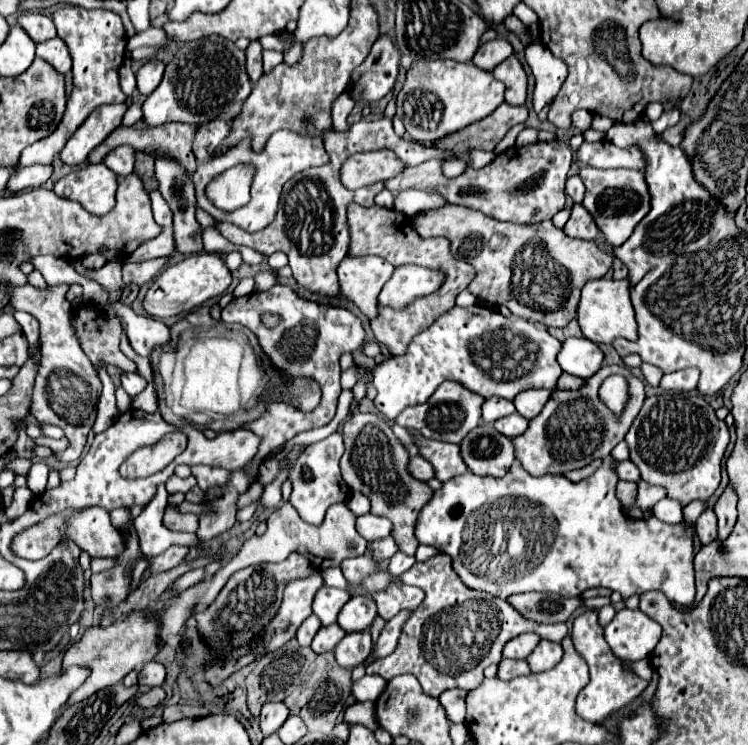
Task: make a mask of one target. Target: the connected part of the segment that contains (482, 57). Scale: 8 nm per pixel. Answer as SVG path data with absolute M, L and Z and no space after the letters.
M496 37L496 39L478 47L478 51L472 57L472 63L486 69L486 71L492 71L498 63L502 63L510 55L512 55L512 45L506 39Z

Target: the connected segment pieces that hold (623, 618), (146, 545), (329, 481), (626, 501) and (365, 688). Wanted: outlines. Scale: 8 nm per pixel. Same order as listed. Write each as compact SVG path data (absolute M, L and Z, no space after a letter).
M622 609L604 627L604 637L610 649L622 661L638 661L648 657L658 645L660 635L662 627L640 609Z
M160 485L156 494L142 510L140 517L136 517L134 527L140 537L140 553L144 557L152 557L152 555L158 555L160 551L166 551L170 543L184 543L184 545L192 545L200 549L200 541L196 539L196 535L176 533L164 526L163 515L168 502L165 485Z
M332 433L324 441L308 445L304 449L304 455L300 455L300 459L296 461L296 465L294 465L292 473L290 473L292 495L290 495L288 503L310 525L320 525L324 521L326 509L330 505L334 505L334 503L342 503L346 499L346 495L348 495L348 485L344 483L344 479L340 475L340 465L338 465L342 453L344 453L342 435L340 433Z
M618 481L616 497L620 499L620 503L622 503L624 507L632 507L634 501L636 501L636 483L630 483L630 481Z
M364 675L352 687L352 697L356 701L376 701L386 689L386 681L378 675Z

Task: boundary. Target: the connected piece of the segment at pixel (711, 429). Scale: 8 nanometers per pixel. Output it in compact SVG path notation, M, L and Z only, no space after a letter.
M666 391L662 395L648 397L626 435L626 443L630 447L630 461L640 467L642 479L652 485L664 487L668 491L668 497L680 501L682 507L696 499L708 501L708 497L718 489L720 463L728 441L730 435L726 423L716 419L714 409L698 391Z

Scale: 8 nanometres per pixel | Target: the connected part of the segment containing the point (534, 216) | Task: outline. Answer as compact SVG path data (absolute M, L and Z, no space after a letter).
M564 141L534 143L526 147L510 147L508 151L496 155L496 159L482 167L468 167L460 177L446 179L440 169L440 161L430 159L416 167L404 169L400 175L384 181L384 189L398 195L408 189L438 189L450 203L466 205L478 209L498 221L512 223L540 223L552 219L560 209L564 209L564 183L572 163L572 151Z

